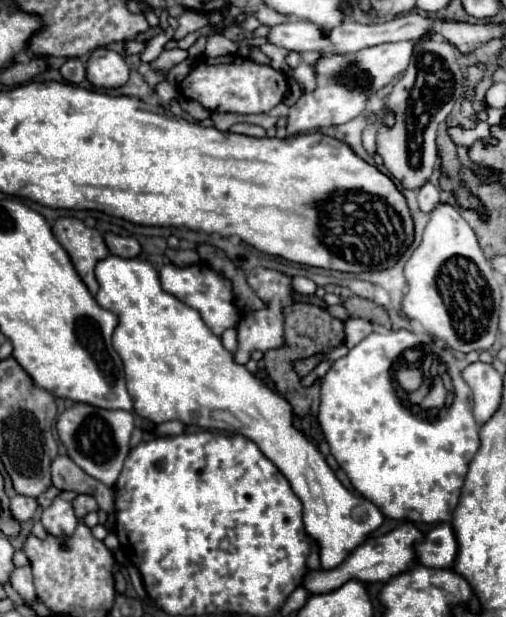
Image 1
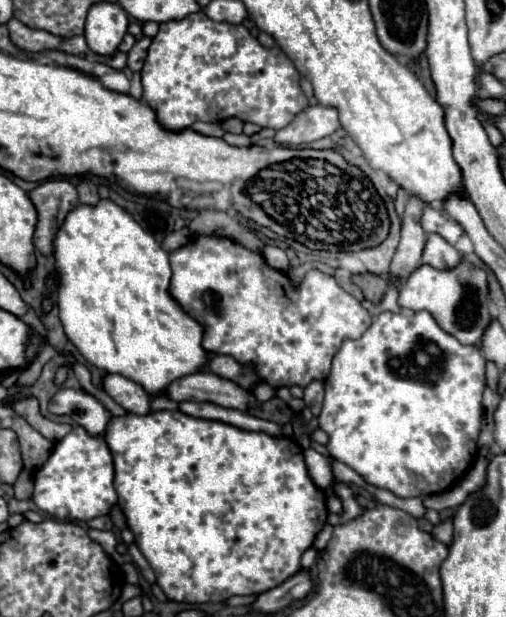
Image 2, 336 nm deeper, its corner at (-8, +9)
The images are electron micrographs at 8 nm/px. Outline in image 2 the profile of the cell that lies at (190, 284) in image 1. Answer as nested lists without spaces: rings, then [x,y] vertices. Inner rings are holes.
[[[196,236],[186,246],[170,252],[172,282],[170,294],[178,304],[204,326],[202,346],[208,352],[230,354],[242,364],[252,364],[258,376],[270,386],[308,386],[312,380],[326,380],[332,356],[346,338],[360,338],[372,324],[372,316],[356,298],[344,292],[332,276],[310,270],[298,288],[292,288],[288,276],[270,268],[262,254],[250,252],[230,238]]]

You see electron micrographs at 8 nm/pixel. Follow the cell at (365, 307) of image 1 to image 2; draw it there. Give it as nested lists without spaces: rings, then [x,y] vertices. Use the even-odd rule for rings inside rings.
[[[358,274],[352,280],[362,290],[364,298],[370,300],[372,304],[378,304],[382,300],[386,288],[388,288],[388,282],[380,276],[374,276],[374,274]]]

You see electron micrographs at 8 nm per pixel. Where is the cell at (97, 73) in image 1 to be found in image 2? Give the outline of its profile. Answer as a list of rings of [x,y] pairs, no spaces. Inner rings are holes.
[[[94,4],[86,20],[86,42],[94,54],[114,56],[128,28],[128,16],[120,4]]]

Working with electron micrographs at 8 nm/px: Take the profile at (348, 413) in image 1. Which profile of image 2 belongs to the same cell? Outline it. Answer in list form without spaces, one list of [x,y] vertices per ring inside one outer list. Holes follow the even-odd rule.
[[[382,312],[358,340],[344,340],[324,382],[326,396],[318,422],[330,438],[326,446],[330,456],[356,470],[368,484],[390,490],[400,498],[424,498],[454,486],[476,456],[486,380],[484,364],[486,360],[478,348],[464,346],[446,334],[428,312]],[[420,342],[434,342],[442,352],[444,368],[436,382],[426,382],[416,362],[404,362]]]

